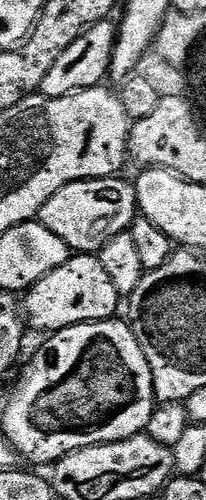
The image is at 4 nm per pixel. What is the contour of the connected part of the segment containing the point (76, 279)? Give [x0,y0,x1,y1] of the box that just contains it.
[22,253,121,333]

